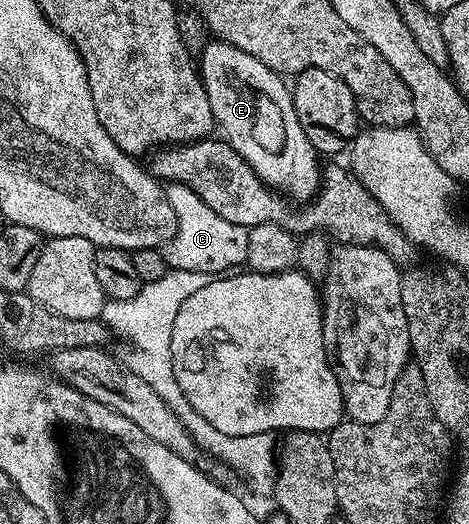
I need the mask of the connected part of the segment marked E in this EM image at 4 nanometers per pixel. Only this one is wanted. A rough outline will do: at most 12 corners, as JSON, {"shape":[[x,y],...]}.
{"shape":[[211,42],[198,70],[212,118],[273,191],[300,203],[322,163],[289,84]]}

